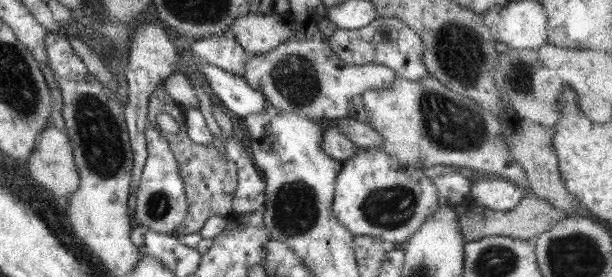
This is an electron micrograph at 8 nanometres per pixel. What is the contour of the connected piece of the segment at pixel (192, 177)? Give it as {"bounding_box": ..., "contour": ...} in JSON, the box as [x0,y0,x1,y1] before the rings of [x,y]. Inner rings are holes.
{"bounding_box":[147,83,238,234],"contour":[[[163,83],[149,97],[147,117],[150,119],[149,125],[155,128],[158,127],[156,123],[158,113],[170,113],[179,125],[178,134],[163,133],[178,163],[179,172],[185,185],[186,201],[188,202],[188,215],[175,229],[175,234],[199,233],[212,215],[220,215],[220,217],[226,218],[233,214],[232,199],[234,199],[234,191],[236,191],[238,185],[236,164],[231,159],[222,159],[214,147],[194,143],[189,138],[182,106],[172,101],[172,98],[165,92]]]}

